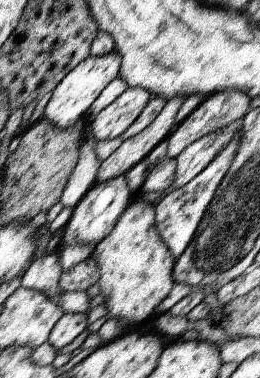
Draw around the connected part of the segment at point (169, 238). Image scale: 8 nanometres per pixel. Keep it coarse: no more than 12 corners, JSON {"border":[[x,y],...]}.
{"border":[[238,137],[192,181],[154,205],[156,229],[176,260],[194,241],[226,177]]}

